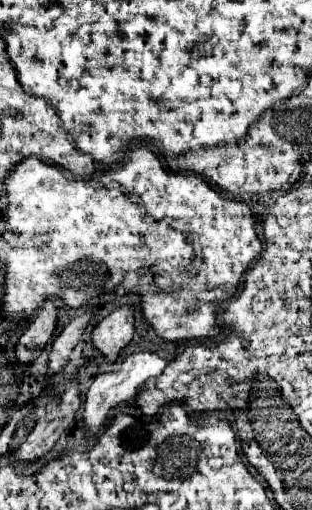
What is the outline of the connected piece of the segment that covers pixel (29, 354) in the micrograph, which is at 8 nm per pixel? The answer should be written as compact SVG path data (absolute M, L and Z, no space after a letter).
M48 299L44 303L44 307L40 309L40 313L36 315L36 319L26 329L26 333L20 337L20 341L16 345L16 357L22 363L30 363L30 361L38 359L40 353L44 351L46 343L54 335L56 325L58 325L58 307L56 307L54 299Z

